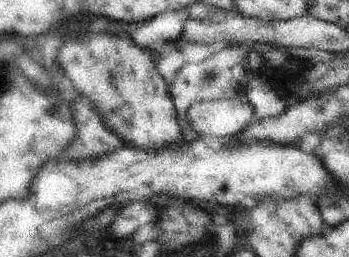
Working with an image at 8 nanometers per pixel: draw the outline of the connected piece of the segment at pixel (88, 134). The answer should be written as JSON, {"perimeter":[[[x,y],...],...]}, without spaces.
{"perimeter":[[[80,95],[69,100],[69,106],[73,110],[77,134],[66,150],[67,157],[77,162],[83,158],[101,158],[103,154],[111,154],[125,146],[125,142],[109,130],[89,106],[83,104]]]}

